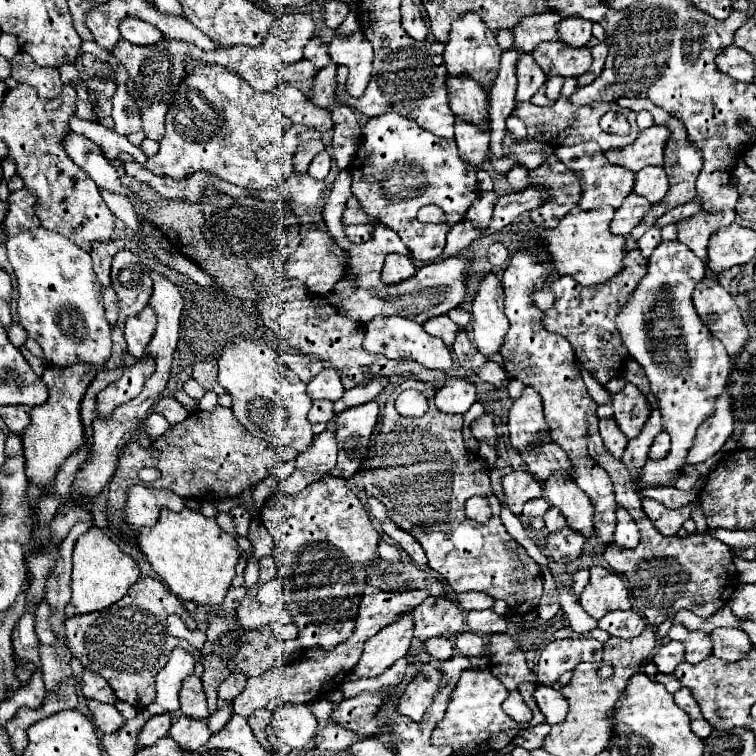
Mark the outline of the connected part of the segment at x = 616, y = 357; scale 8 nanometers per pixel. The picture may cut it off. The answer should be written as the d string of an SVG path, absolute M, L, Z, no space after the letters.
M630 250L628 254L624 254L624 270L620 270L616 278L610 278L600 286L580 286L574 278L568 276L562 276L552 284L552 294L556 302L550 310L544 312L542 324L548 332L560 334L572 344L578 366L588 370L602 386L606 386L608 380L618 376L624 368L628 350L620 340L614 320L618 310L624 306L624 302L630 298L630 294L636 290L638 282L646 274L646 268L648 262L640 256L640 252Z

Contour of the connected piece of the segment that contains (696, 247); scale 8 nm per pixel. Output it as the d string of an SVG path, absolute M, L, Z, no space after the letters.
M700 210L698 214L680 220L678 226L678 240L682 244L686 244L700 260L706 262L706 248L708 248L708 240L714 234L714 230L718 230L720 226L728 226L732 224L736 218L734 210L716 210L716 212L706 212Z

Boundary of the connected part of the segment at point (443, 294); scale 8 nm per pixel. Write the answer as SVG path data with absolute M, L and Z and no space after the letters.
M344 170L336 176L330 198L322 210L322 218L326 222L328 234L348 254L344 276L356 278L356 292L352 296L344 298L344 302L336 302L336 298L332 298L332 292L330 292L326 296L328 304L338 314L344 314L344 316L348 316L356 322L362 322L362 324L370 322L374 316L404 316L404 318L412 318L418 324L424 324L426 320L430 320L434 316L448 314L452 308L458 308L466 296L466 270L472 264L464 256L452 256L446 260L430 262L430 264L426 264L426 268L420 268L412 278L408 278L408 282L398 282L398 284L382 284L380 282L382 262L386 256L389 253L405 255L408 253L408 248L401 241L400 236L386 226L378 226L378 230L374 230L374 238L370 238L368 242L362 242L362 244L352 244L344 236L342 212L344 212L346 200L350 198L350 182L352 182L352 178Z

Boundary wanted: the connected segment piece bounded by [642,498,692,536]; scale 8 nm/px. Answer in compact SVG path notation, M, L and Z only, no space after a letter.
M650 498L642 500L642 508L644 508L644 514L656 526L656 530L660 534L664 534L664 536L674 536L682 528L684 520L690 518L690 512L692 512L692 504L676 508L676 510L670 510L670 508L666 508L660 502L650 500Z

